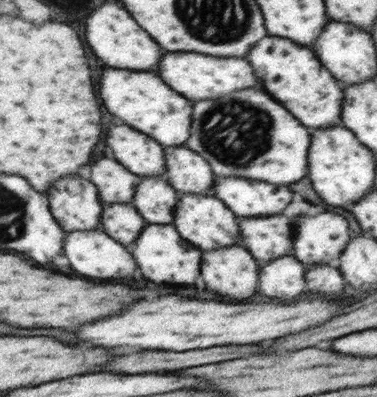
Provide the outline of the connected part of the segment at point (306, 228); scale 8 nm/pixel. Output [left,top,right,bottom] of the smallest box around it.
[294,213,350,265]

